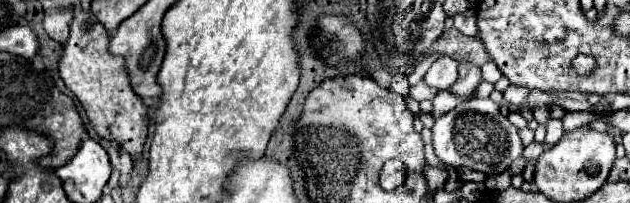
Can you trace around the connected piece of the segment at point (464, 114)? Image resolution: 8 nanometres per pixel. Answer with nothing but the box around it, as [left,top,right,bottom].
[432,99,524,175]

